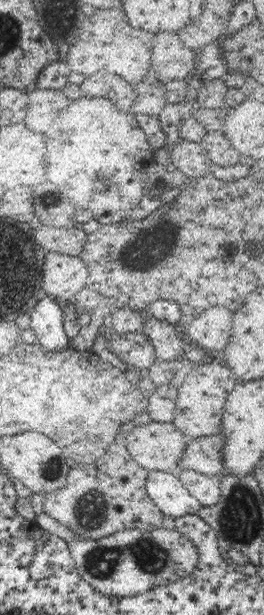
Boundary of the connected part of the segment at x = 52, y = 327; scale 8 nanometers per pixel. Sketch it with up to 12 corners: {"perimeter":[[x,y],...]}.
{"perimeter":[[43,294],[25,323],[46,350],[68,344],[67,307]]}

